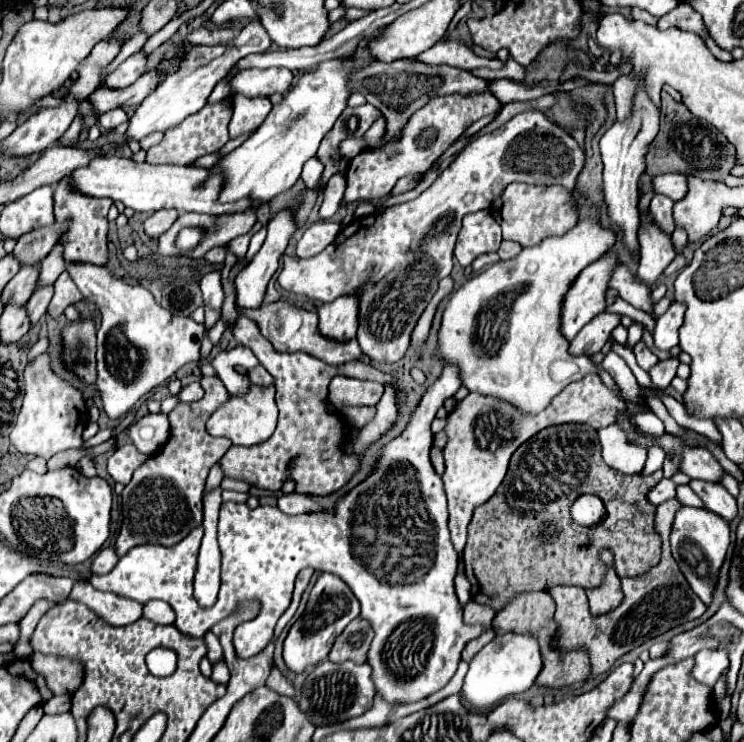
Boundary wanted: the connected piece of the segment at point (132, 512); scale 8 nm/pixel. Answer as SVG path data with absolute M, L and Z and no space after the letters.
M202 377L204 397L192 403L180 403L170 413L170 443L162 447L158 455L138 467L132 481L122 491L122 529L114 545L116 555L122 557L136 545L176 545L194 527L202 523L202 493L208 471L220 461L220 457L232 445L230 439L212 437L206 431L208 417L222 407L230 393L226 391L220 377Z

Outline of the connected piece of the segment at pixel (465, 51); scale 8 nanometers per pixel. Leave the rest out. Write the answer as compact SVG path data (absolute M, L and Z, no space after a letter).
M440 41L415 58L428 65L456 65L456 67L462 67L468 71L472 71L476 67L500 69L505 65L505 61L474 55L463 41Z

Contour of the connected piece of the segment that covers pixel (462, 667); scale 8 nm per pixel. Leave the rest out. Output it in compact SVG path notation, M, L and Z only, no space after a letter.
M463 660L459 662L458 669L452 679L450 679L450 683L444 687L444 689L440 689L438 693L434 693L434 695L430 695L428 699L446 699L446 697L450 697L450 695L454 695L454 693L460 693L460 689L462 689L462 683L464 681L465 675L468 671L469 664Z

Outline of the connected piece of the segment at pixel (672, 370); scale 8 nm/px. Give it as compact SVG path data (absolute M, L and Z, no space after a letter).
M668 359L668 361L658 361L652 369L650 369L650 379L652 385L658 389L666 389L672 381L672 377L676 375L676 367L678 367L678 359Z

